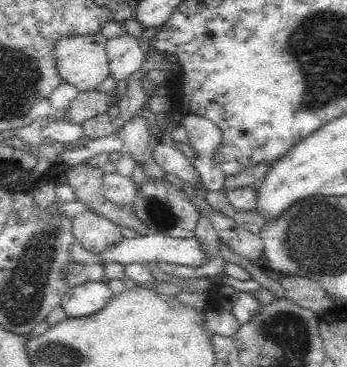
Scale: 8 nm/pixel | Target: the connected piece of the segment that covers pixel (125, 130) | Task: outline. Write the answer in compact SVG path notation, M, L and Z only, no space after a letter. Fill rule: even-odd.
M137 115L130 119L120 129L120 137L124 142L124 152L131 155L135 163L144 167L144 173L149 179L163 179L163 169L154 162L152 153L153 146L150 145L150 134L148 134L148 123L146 119Z

